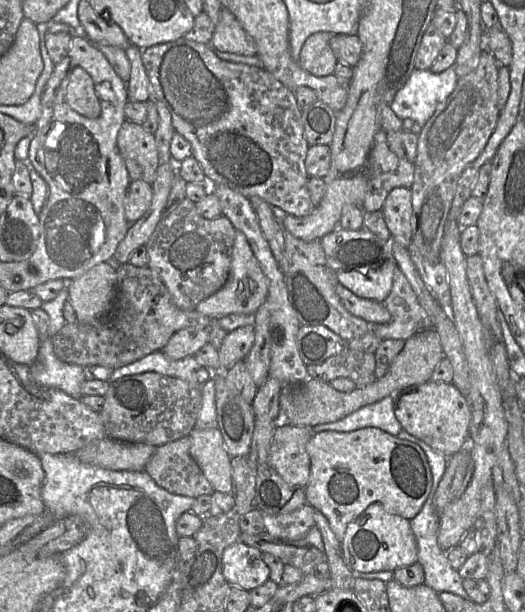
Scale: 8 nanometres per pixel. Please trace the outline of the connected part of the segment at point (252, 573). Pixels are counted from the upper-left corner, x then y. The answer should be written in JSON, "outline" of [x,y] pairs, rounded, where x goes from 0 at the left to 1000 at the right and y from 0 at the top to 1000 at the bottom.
{"outline":[[[451,884],[425,900],[423,938],[440,958],[476,966],[512,946],[514,930],[493,897]]]}

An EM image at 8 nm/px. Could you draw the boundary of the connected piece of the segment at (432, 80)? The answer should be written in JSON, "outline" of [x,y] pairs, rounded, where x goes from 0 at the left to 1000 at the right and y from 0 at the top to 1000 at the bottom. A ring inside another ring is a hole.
{"outline":[[[867,105],[840,119],[789,113],[741,175],[758,193],[783,194],[806,208],[869,137]]]}

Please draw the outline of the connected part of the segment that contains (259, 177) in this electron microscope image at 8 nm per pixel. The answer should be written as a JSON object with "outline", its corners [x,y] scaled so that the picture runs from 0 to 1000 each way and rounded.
{"outline":[[[350,60],[270,80],[269,96],[284,129],[290,160],[312,168],[322,180],[330,209],[364,235],[366,257],[381,268],[396,299],[427,301],[470,324],[480,320],[495,322],[516,337],[537,342],[547,351],[579,355],[598,343],[600,335],[592,328],[585,306],[589,289],[581,273],[589,235],[579,225],[573,180],[566,172],[558,149],[543,142],[503,111],[423,98],[413,93],[400,72],[362,67]]]}

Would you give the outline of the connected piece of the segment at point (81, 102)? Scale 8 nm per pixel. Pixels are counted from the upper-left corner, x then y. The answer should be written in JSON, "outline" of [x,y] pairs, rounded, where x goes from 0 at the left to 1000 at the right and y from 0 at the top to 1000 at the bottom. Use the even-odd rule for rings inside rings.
{"outline":[[[143,109],[114,144],[124,144],[128,168],[139,180],[170,193],[190,188],[192,175],[179,152],[177,131],[160,113]]]}

